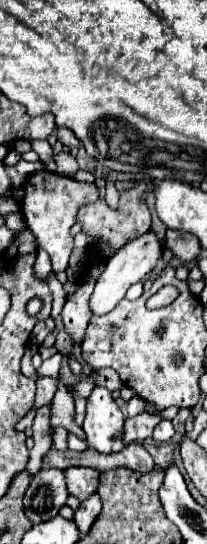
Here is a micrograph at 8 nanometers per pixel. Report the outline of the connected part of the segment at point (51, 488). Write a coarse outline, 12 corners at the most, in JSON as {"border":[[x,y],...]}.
{"border":[[59,468],[39,470],[23,498],[33,524],[51,520],[69,492]]}

